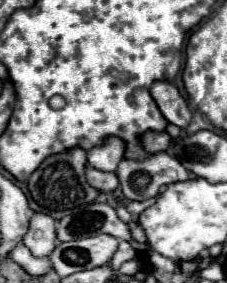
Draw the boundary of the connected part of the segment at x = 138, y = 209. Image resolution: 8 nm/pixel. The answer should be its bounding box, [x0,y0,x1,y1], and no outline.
[125,199,153,221]

